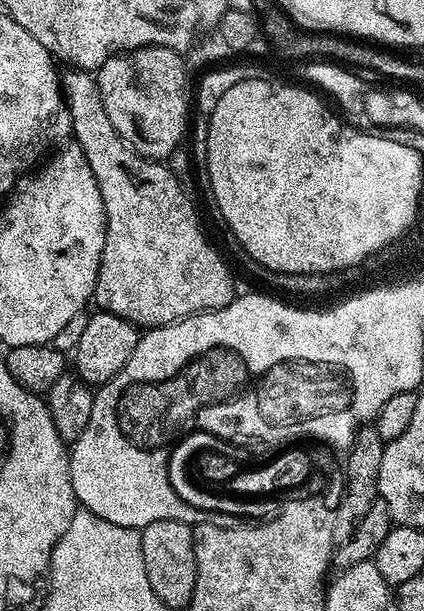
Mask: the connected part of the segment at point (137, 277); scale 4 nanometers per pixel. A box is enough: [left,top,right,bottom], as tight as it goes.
[61,67,237,330]

